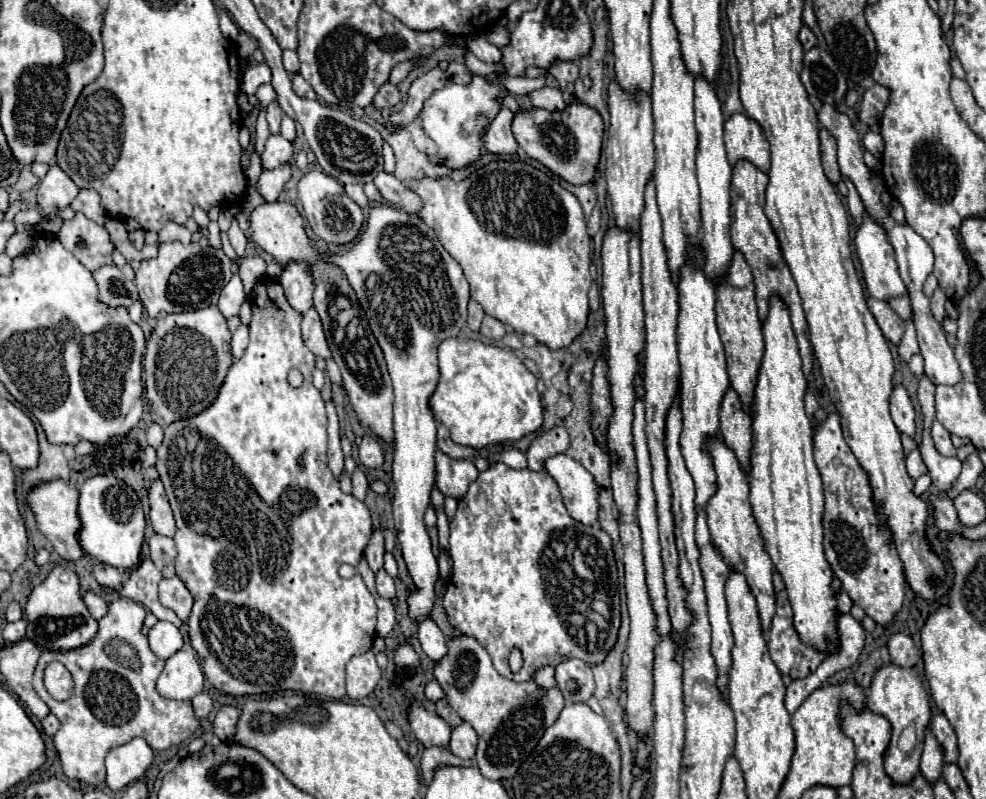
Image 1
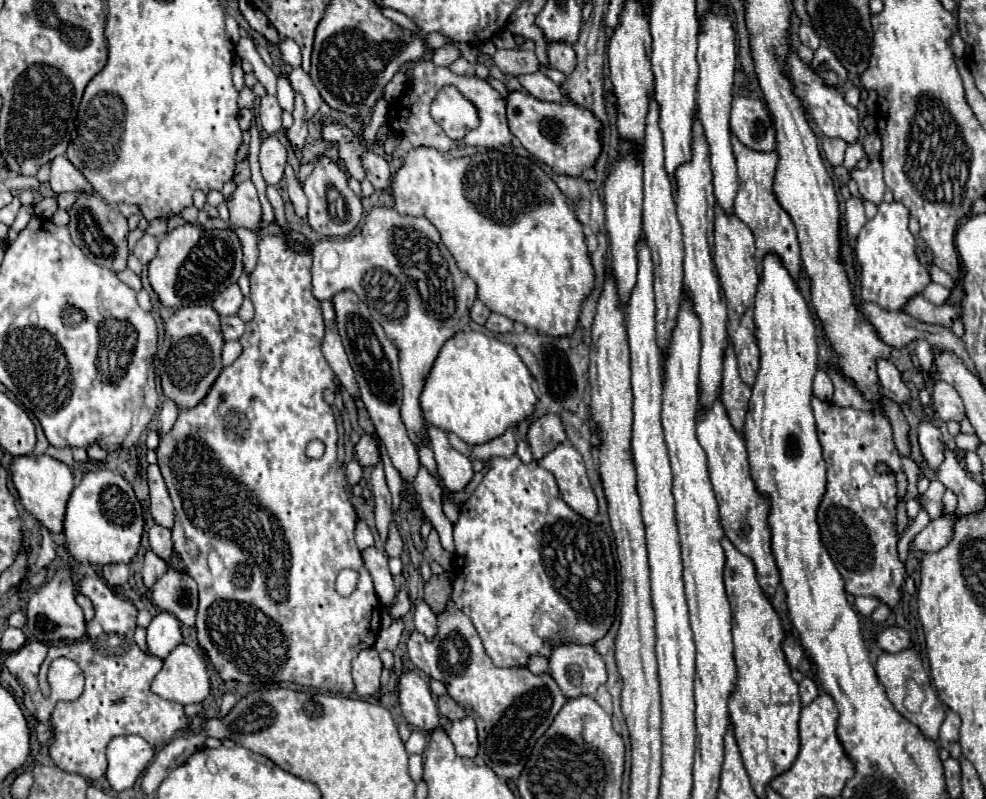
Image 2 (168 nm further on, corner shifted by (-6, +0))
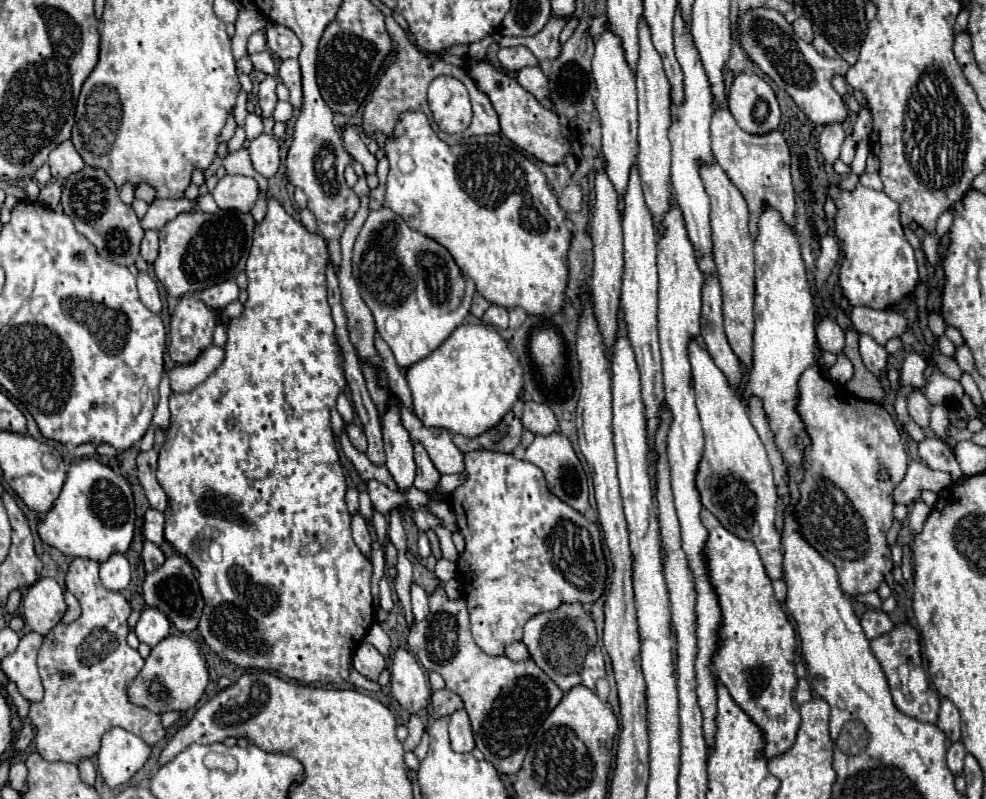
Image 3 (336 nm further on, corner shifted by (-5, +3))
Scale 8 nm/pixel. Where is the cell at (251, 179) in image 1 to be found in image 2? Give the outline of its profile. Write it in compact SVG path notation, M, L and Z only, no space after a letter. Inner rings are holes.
M264 96L258 106L258 118L262 122L262 128L268 134L278 134L282 130L282 108L274 96Z

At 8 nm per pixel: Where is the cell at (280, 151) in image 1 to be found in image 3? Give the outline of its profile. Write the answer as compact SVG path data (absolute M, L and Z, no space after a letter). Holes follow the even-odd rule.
M267 133L259 135L255 141L251 141L249 153L251 153L255 171L261 173L263 177L273 177L279 171L281 151L279 151L279 143L273 135L267 135Z

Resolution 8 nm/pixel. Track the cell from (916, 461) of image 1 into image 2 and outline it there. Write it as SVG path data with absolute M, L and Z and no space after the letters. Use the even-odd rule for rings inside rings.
M812 396L812 410L826 462L826 494L816 518L822 544L842 574L848 594L878 596L884 604L894 606L900 600L900 586L904 582L904 564L896 552L896 504L900 498L894 490L894 476L878 474L874 466L876 462L886 462L894 472L904 472L908 478L904 498L914 498L918 496L918 464L898 454L890 422L882 412L840 408L816 396Z

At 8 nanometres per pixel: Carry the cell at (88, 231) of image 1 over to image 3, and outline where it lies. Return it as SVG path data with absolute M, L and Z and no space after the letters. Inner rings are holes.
M85 165L79 173L69 175L63 185L61 205L65 215L71 217L75 229L95 245L101 257L125 267L135 263L135 257L139 255L139 243L143 239L143 229L133 207L119 199L119 191L105 171Z

